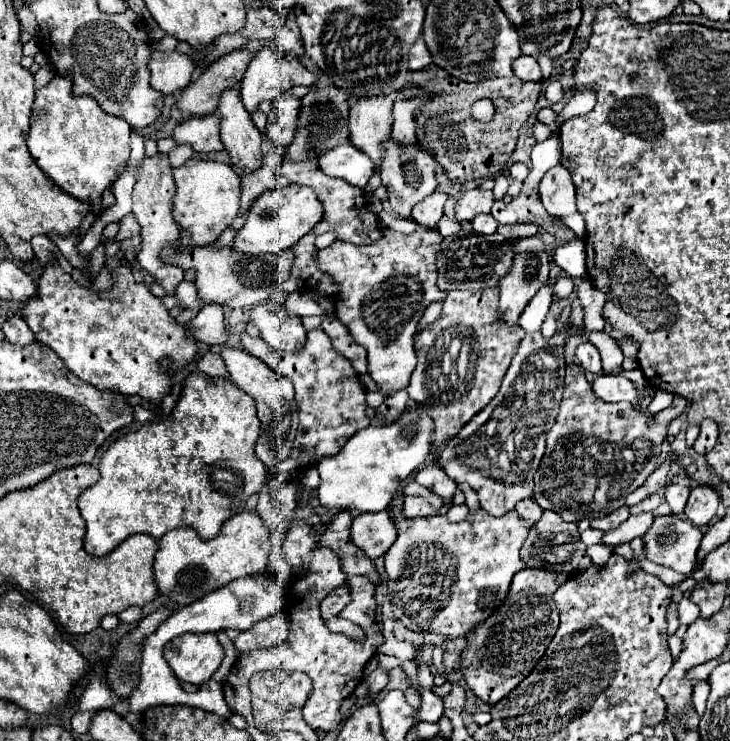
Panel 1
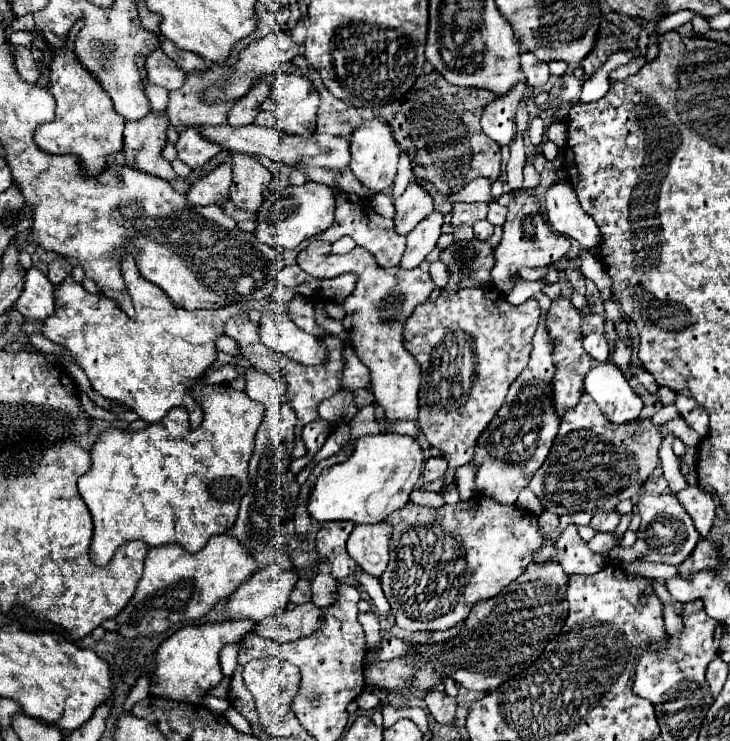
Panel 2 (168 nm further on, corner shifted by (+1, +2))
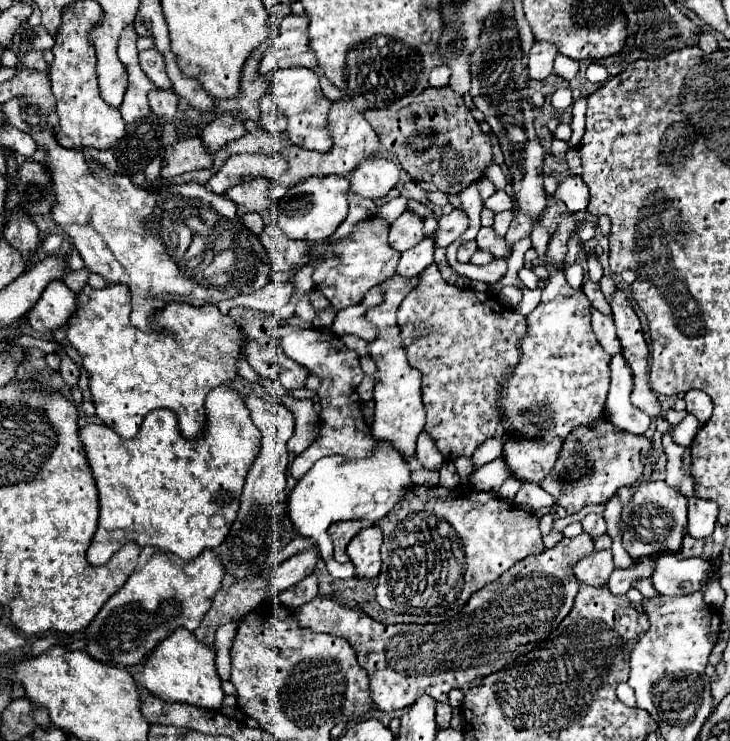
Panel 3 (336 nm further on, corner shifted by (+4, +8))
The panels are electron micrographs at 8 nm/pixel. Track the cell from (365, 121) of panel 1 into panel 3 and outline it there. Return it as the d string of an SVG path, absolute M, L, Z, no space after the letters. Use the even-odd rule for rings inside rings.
M366 159L350 173L350 189L366 199L382 199L398 185L400 169L388 159Z

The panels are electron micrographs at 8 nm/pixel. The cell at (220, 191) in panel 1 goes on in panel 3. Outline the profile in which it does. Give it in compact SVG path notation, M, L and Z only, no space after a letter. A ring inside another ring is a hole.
M244 153L244 155L232 155L222 169L208 181L208 189L212 193L222 195L228 187L234 187L236 183L246 183L254 177L264 177L268 181L280 179L282 173L286 173L288 163L282 153L272 155L256 155L256 153Z

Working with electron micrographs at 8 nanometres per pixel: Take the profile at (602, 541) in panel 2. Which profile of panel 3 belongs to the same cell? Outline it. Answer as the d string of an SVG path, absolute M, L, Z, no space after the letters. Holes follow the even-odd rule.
M586 533L574 539L562 539L552 549L546 549L544 553L536 557L526 557L524 561L510 567L496 581L476 591L458 615L454 615L452 619L444 623L436 623L436 625L432 623L428 625L384 625L368 617L362 609L350 609L322 595L298 607L296 617L302 627L308 627L312 631L332 633L332 635L338 635L350 641L350 645L354 647L358 655L358 663L366 669L370 677L372 701L380 711L390 713L396 709L410 707L424 693L434 697L438 703L448 703L448 693L452 689L458 689L464 683L470 683L474 679L482 679L494 671L500 671L502 667L510 665L524 653L530 653L532 647L544 641L562 623L562 619L572 611L574 597L578 593L578 581L574 577L572 567L574 563L578 563L578 559L590 555L592 551L594 551L594 541Z

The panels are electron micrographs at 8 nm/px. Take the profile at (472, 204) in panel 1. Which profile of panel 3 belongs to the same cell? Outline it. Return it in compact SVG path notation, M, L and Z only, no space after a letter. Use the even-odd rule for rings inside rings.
M454 209L450 215L442 215L438 219L438 227L436 227L434 235L432 235L434 245L436 247L448 247L466 229L468 229L468 217L460 209Z

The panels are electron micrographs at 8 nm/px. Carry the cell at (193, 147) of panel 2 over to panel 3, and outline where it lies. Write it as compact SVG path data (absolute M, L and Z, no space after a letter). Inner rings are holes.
M188 137L176 141L174 147L166 147L164 155L164 167L160 171L160 177L170 179L194 169L208 169L212 167L212 155L206 153L204 143L200 137Z

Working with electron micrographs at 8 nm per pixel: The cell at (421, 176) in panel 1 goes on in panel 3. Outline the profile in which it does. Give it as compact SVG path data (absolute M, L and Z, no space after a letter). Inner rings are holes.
M404 211L392 225L390 225L390 247L398 253L408 251L424 237L422 231L422 217L412 211Z

